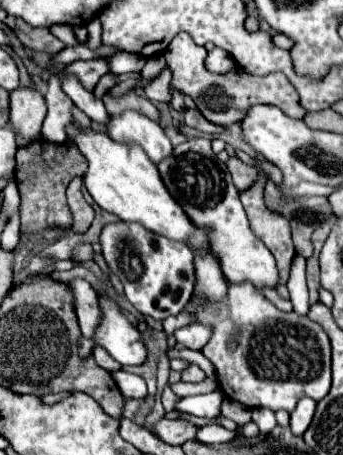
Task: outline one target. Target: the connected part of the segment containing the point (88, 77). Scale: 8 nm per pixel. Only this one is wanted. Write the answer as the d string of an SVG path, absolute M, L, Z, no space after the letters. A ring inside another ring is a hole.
M107 58L95 60L95 62L91 62L91 60L77 60L77 62L69 64L67 70L69 70L69 72L75 72L75 74L79 76L79 80L83 80L83 86L93 90L95 84L97 84L97 80L99 80L103 74L109 72L109 62L107 62Z

